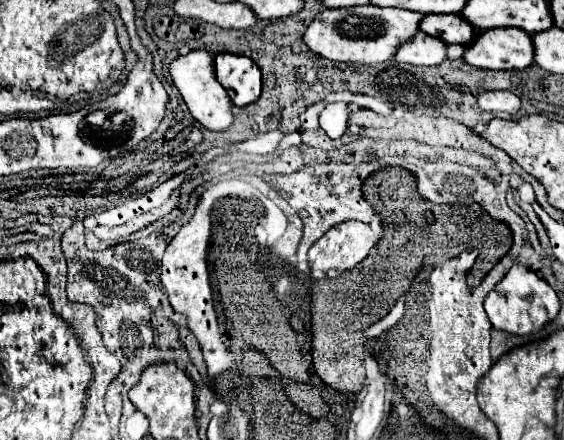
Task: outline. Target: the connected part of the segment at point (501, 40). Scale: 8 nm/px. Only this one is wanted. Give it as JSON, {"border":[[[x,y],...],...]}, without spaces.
{"border":[[[496,28],[480,32],[476,40],[470,46],[466,46],[464,62],[484,70],[526,70],[528,66],[534,64],[532,38],[528,32],[516,28]]]}

